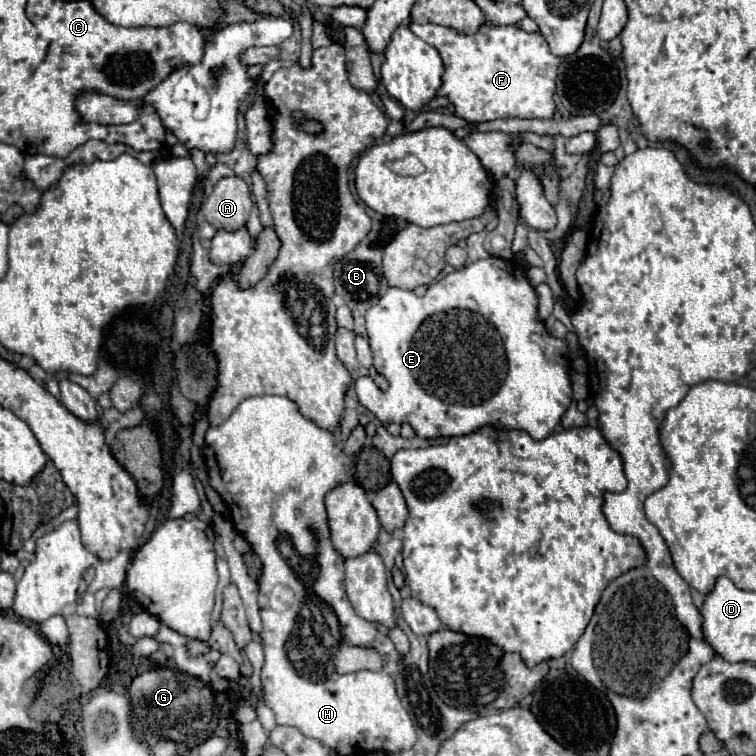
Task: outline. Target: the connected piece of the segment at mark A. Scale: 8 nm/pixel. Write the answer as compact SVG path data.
M225 177L203 201L201 213L215 229L237 231L247 223L251 207L253 201L247 183L239 177Z

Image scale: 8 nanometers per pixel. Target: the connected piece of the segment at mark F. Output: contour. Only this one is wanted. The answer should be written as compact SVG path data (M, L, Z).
M411 23L411 31L433 45L441 55L445 69L441 77L443 85L435 95L447 97L455 107L455 115L467 121L463 129L457 129L459 139L471 135L477 123L493 121L497 117L551 119L555 115L557 107L553 93L561 57L551 55L541 33L527 33L519 25L493 27L487 23L469 35L435 23Z

